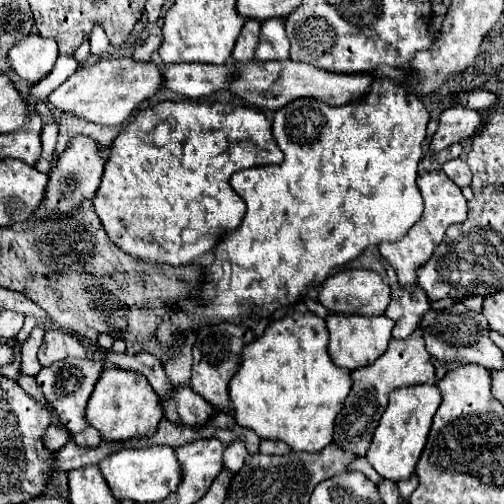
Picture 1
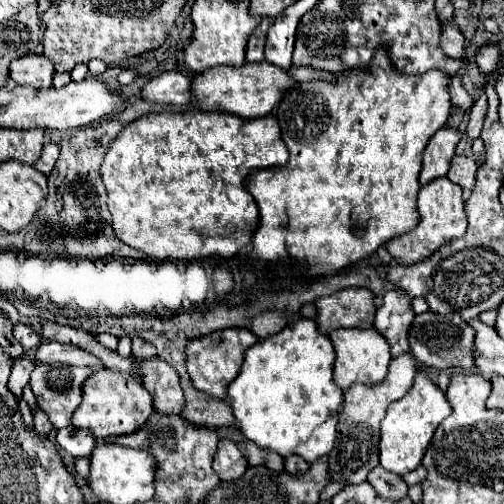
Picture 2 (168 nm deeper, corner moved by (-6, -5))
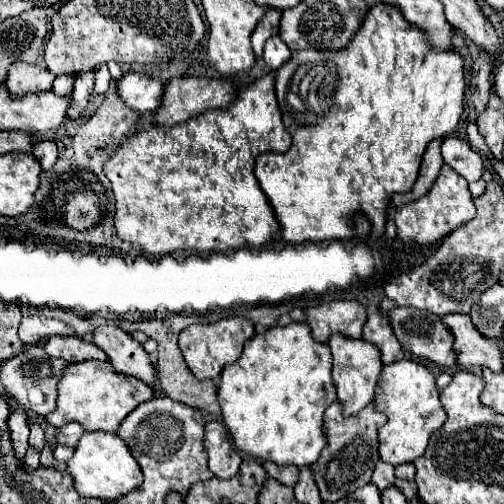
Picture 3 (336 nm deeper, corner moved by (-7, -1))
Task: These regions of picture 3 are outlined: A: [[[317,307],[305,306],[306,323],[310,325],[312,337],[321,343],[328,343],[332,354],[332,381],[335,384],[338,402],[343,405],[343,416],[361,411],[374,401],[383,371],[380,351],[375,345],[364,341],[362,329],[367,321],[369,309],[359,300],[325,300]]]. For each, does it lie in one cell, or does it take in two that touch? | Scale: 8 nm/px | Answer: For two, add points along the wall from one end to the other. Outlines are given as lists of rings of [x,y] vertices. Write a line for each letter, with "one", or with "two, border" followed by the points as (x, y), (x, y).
A: two, border (361, 338), (333, 332), (327, 339), (328, 342)

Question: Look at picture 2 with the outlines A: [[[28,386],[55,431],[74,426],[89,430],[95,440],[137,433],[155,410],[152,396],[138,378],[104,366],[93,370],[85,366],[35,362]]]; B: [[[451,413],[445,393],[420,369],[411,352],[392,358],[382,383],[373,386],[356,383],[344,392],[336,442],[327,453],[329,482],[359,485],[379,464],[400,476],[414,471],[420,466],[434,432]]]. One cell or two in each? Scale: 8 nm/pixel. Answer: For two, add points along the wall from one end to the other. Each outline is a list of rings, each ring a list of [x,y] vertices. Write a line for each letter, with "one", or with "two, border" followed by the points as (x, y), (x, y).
A: two, border (93, 370), (81, 384), (81, 400), (70, 417), (71, 425)
B: two, border (421, 370), (414, 375), (405, 393), (386, 408), (379, 426), (379, 463)

